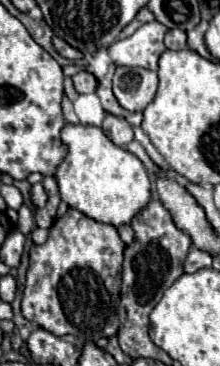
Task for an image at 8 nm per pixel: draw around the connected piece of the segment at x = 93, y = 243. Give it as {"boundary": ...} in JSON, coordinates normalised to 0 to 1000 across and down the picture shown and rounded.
{"boundary":[[[309,571],[300,587],[236,609],[209,664],[136,675],[136,724],[100,806],[109,866],[245,915],[336,915],[364,932],[445,932],[455,921],[527,915],[545,893],[536,833],[555,779],[555,697],[564,664],[509,615],[445,615],[445,604],[373,593],[373,582],[345,571]]]}

